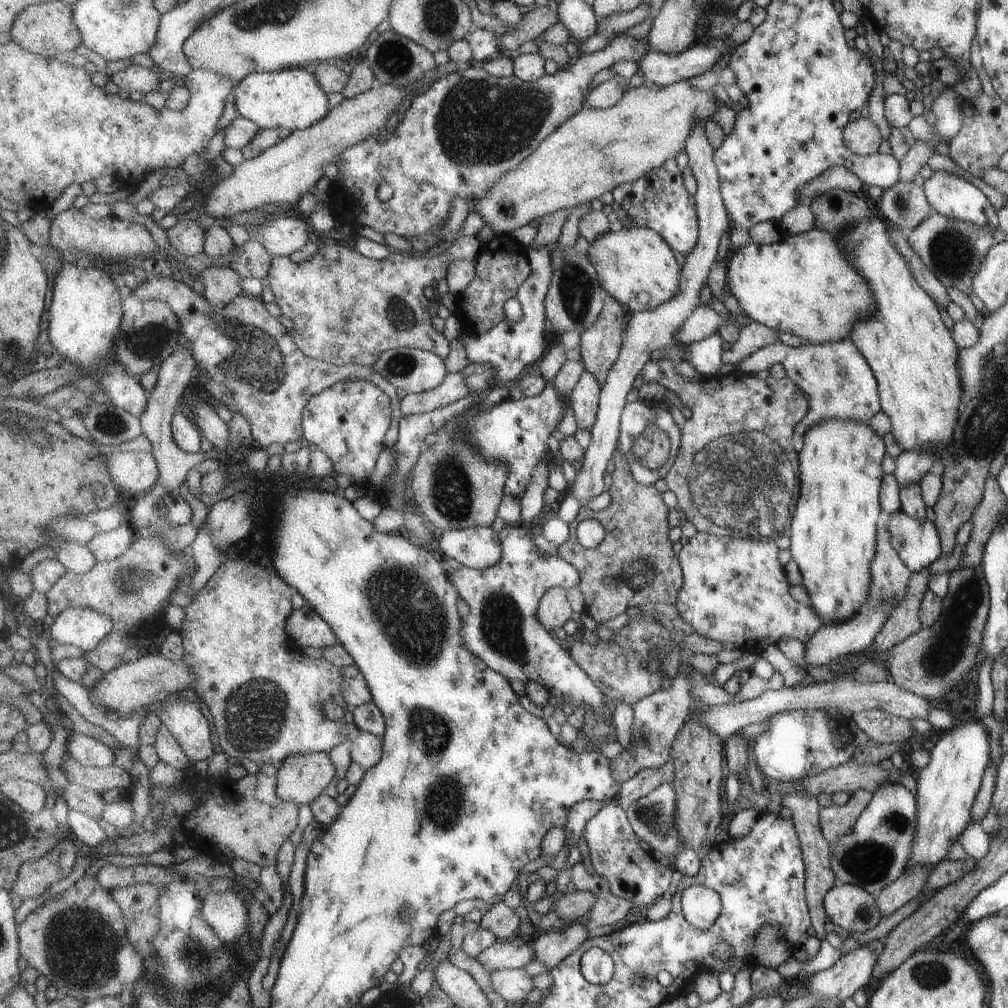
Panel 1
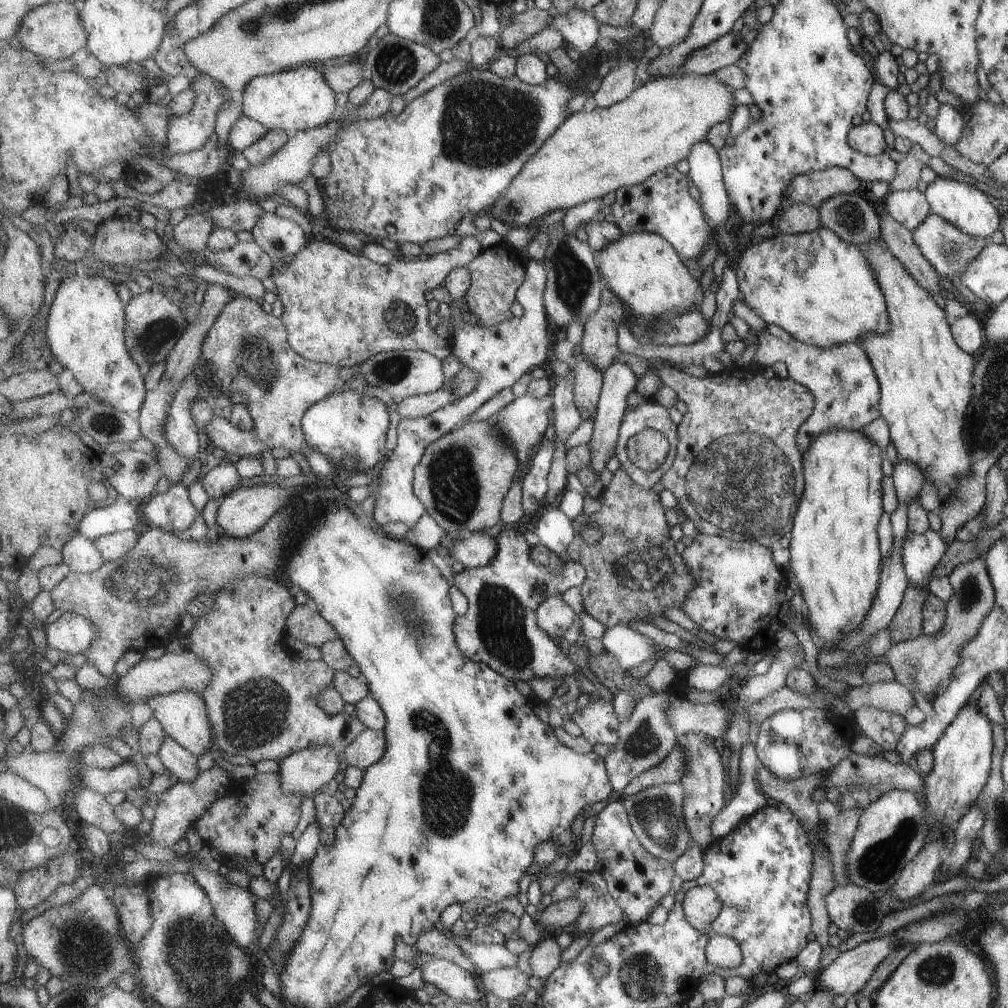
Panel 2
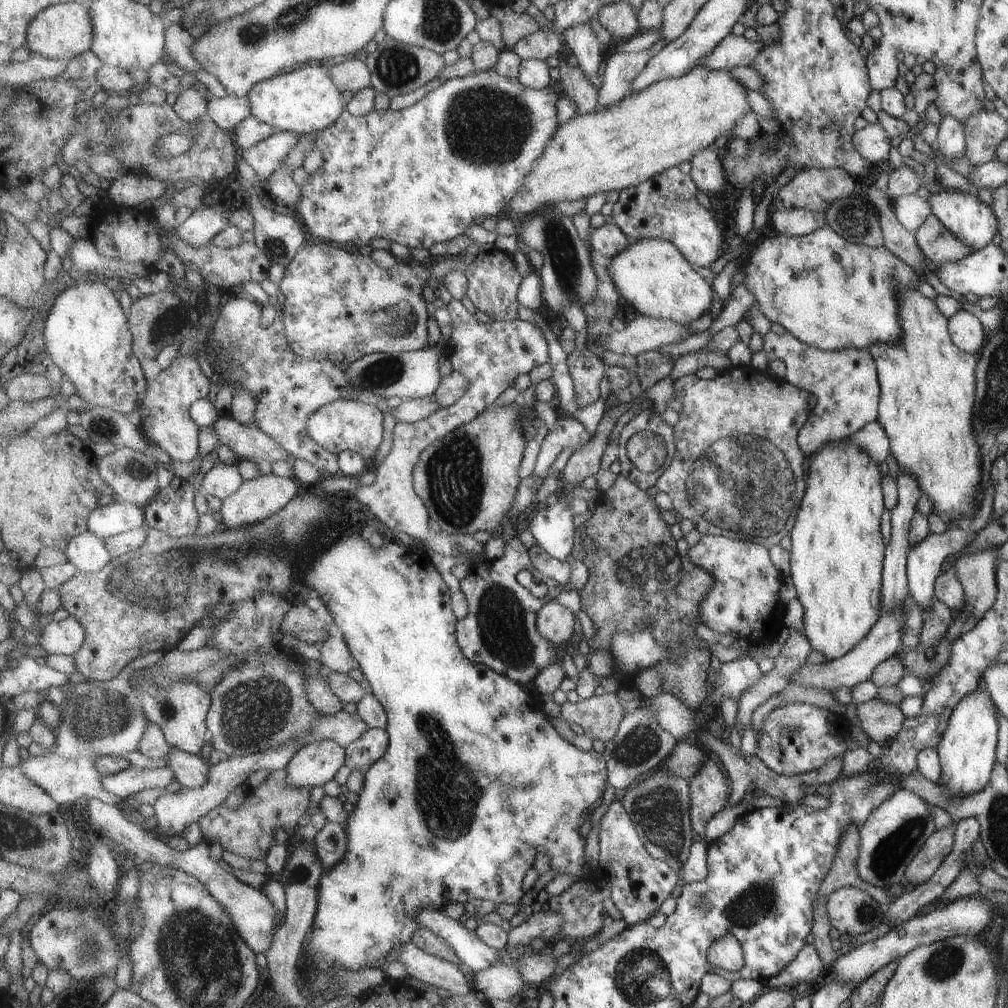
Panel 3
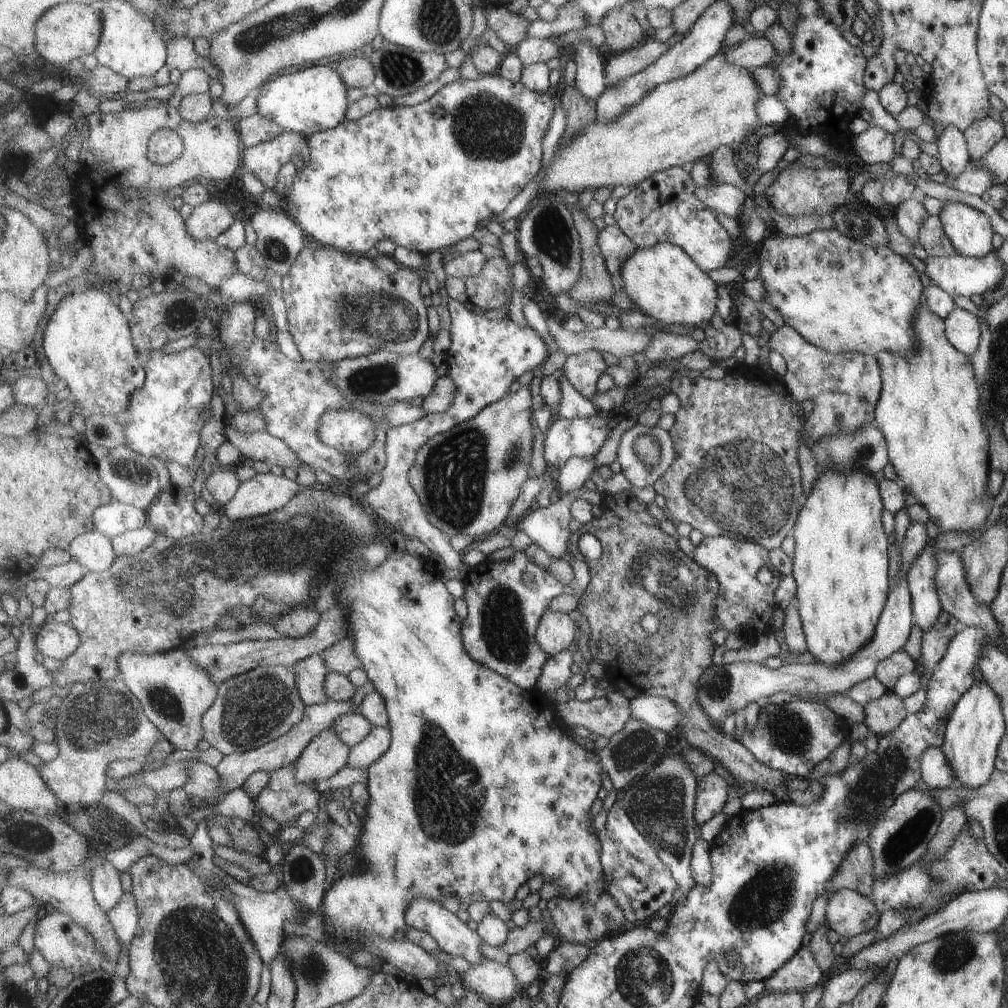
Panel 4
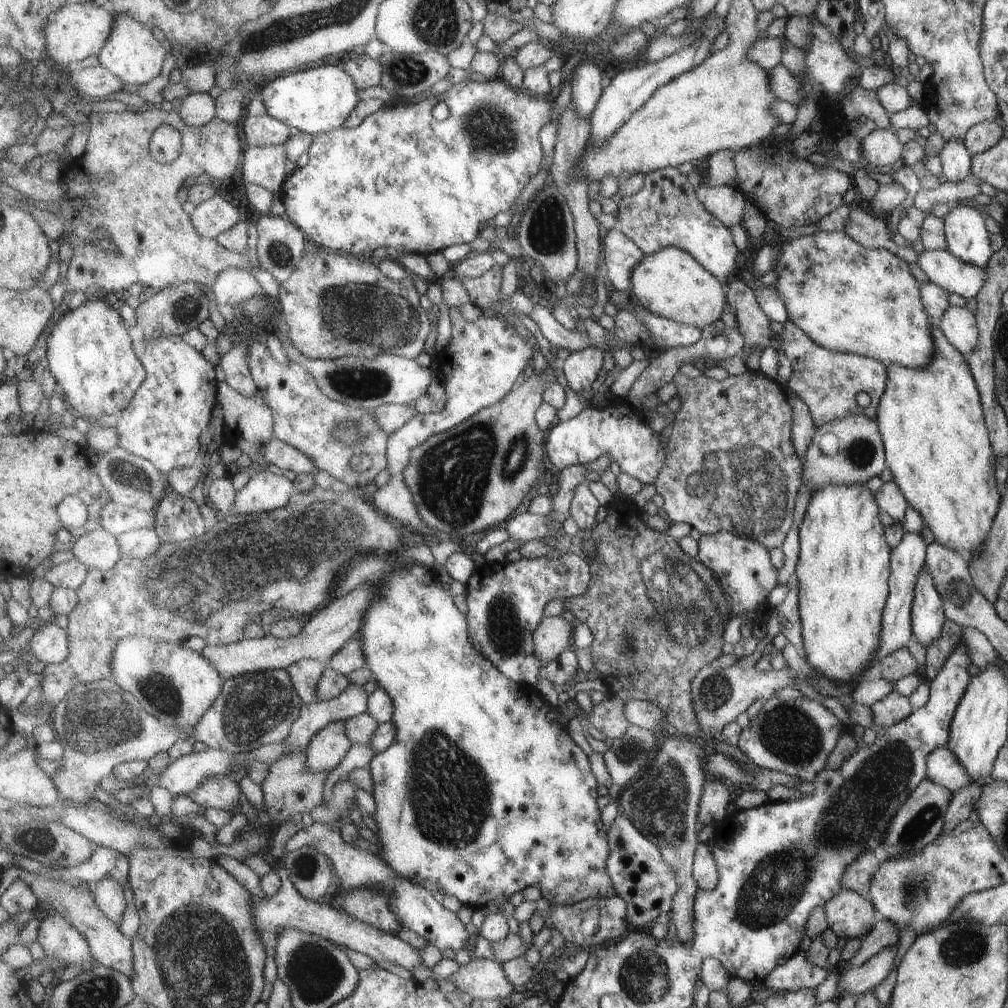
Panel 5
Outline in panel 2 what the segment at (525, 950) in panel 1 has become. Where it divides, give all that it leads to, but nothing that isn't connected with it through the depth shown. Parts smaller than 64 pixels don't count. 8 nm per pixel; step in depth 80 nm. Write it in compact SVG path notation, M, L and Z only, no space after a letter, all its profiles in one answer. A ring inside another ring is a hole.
M466 937L460 946L464 953L474 962L481 973L486 973L503 967L515 967L519 962L519 956L513 954L505 943L476 945L469 937Z

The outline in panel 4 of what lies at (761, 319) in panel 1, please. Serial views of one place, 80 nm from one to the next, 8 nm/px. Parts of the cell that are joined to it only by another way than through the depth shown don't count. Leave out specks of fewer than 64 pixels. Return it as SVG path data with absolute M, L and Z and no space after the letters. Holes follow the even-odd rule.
M833 227L790 237L770 232L762 240L758 263L757 278L763 282L764 300L784 318L785 325L795 329L809 344L830 353L851 351L873 356L881 351L907 356L919 347L913 328L922 291L919 273L889 247L868 247L842 236Z

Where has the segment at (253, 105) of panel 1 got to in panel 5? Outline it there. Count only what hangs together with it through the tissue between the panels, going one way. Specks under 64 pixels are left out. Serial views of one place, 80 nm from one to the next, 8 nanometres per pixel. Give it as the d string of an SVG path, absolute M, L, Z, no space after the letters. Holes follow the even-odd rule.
M340 63L292 71L271 81L261 93L269 115L285 121L295 131L314 136L345 126L349 115L360 104L357 90L353 77Z

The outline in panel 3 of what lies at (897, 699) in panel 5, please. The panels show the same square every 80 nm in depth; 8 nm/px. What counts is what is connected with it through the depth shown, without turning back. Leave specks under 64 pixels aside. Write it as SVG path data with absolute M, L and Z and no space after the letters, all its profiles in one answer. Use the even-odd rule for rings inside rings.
M877 698L856 705L854 716L869 740L873 740L880 747L896 738L905 719L897 705Z

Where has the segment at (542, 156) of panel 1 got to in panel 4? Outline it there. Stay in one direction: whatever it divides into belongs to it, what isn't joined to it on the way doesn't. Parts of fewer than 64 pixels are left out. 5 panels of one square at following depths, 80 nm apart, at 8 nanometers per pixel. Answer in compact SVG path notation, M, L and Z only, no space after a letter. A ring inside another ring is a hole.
M719 50L691 74L660 84L620 119L606 123L598 118L572 140L564 141L561 136L554 149L552 163L544 170L543 186L539 188L539 194L555 193L563 196L565 191L581 193L587 188L596 191L601 187L636 186L659 171L707 158L721 145L736 148L743 142L753 141L749 131L759 125L754 107L759 95L763 94L751 78L749 70L729 64L724 58L724 52Z

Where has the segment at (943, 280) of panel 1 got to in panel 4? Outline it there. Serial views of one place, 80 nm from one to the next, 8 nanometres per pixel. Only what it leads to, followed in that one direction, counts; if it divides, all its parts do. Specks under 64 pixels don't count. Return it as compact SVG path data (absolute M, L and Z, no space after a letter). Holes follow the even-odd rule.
M929 215L919 227L916 240L929 257L956 254L951 241L945 236L940 217Z

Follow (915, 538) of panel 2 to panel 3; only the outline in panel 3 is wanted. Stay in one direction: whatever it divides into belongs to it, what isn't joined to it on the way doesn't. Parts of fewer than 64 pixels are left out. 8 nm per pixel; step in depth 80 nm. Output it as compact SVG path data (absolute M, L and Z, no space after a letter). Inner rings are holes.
M949 526L941 534L927 533L917 544L908 547L906 554L906 579L908 582L908 594L911 600L917 603L920 611L929 608L929 601L933 598L932 588L936 576L940 574L940 566L948 554L965 549L968 542L976 533L965 532L964 526Z

